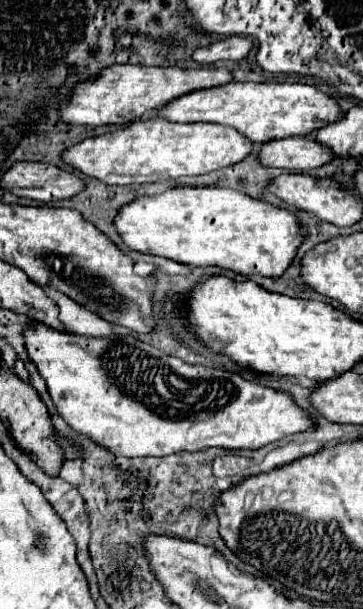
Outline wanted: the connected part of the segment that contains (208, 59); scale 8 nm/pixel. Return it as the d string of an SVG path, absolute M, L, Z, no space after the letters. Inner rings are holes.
M226 37L220 41L214 41L206 47L198 47L192 53L192 59L198 65L214 65L218 61L240 61L244 59L252 49L252 41L246 37Z

